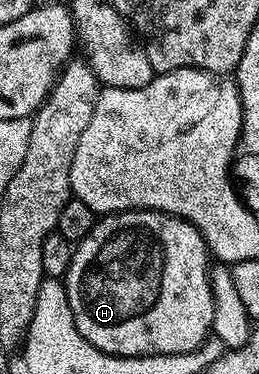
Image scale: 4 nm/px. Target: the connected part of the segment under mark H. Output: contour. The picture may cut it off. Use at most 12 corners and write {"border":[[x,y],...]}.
{"border":[[160,210],[103,215],[62,281],[119,358],[197,350],[208,246]]}

